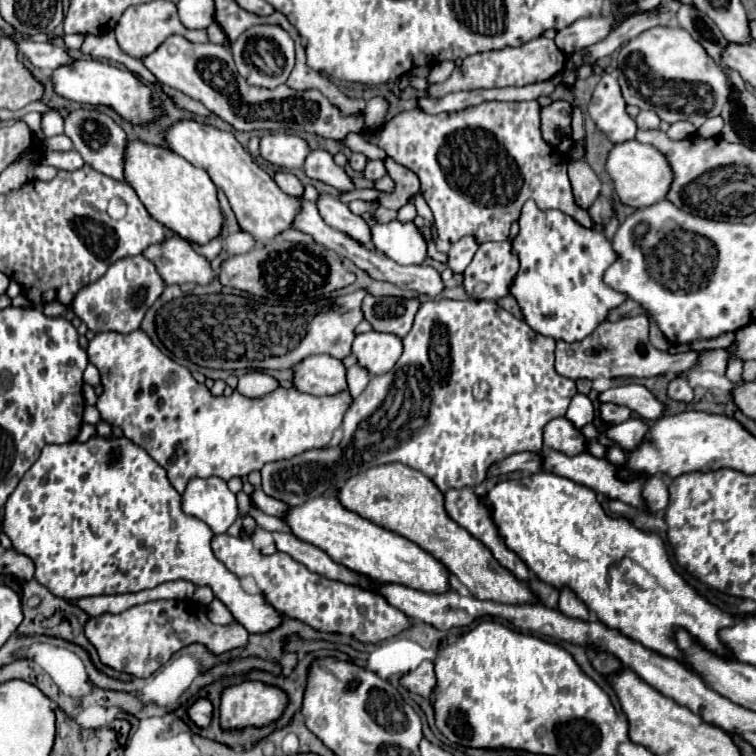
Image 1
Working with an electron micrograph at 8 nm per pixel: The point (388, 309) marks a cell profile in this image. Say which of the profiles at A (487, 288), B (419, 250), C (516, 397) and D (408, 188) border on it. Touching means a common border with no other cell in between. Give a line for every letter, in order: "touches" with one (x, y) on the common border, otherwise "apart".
A: apart
B: apart
C: touches (413, 320)
D: apart

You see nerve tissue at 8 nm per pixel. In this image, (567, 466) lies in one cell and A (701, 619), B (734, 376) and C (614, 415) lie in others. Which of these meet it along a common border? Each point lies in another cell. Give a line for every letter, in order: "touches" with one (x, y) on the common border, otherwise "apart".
A: touches (570, 480)
B: apart
C: apart

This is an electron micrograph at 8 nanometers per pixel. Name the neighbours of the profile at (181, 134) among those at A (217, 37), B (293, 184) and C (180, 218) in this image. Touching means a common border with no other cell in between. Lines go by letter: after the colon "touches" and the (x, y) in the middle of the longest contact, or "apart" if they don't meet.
A: apart
B: touches (282, 190)
C: touches (197, 167)

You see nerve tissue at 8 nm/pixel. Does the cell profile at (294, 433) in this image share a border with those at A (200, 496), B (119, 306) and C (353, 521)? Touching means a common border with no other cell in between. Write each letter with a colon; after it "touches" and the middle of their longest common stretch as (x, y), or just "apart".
A: touches (202, 477)
B: touches (117, 332)
C: apart

